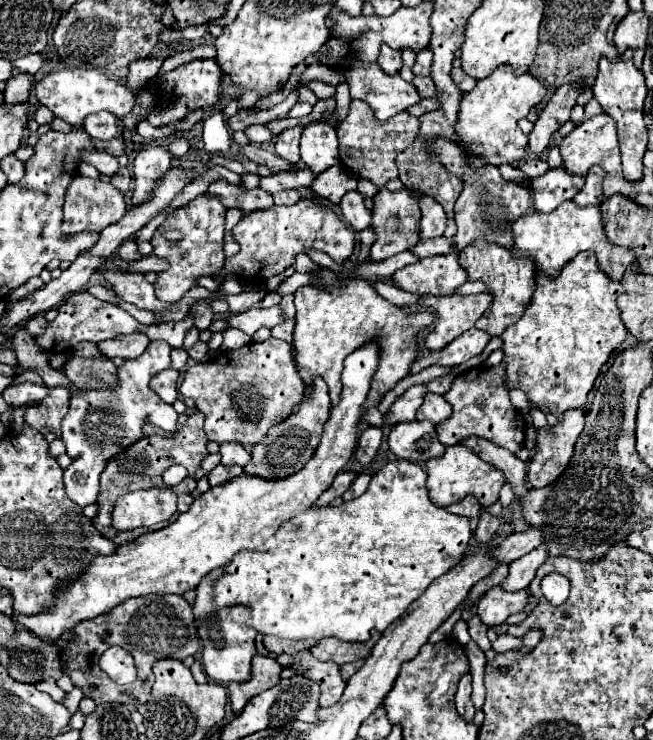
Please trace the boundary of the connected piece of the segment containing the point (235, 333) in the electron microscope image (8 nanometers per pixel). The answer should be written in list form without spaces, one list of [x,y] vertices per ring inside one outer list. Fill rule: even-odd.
[[[226,329],[224,333],[224,343],[222,343],[222,351],[230,351],[230,349],[238,349],[238,347],[244,347],[248,343],[252,343],[252,337],[246,335],[244,331],[240,329]]]

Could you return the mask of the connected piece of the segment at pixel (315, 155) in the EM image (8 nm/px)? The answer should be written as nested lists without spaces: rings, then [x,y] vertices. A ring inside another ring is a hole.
[[[312,123],[302,131],[300,153],[306,167],[314,169],[314,173],[322,173],[328,167],[340,163],[338,157],[338,137],[336,129],[328,123]]]

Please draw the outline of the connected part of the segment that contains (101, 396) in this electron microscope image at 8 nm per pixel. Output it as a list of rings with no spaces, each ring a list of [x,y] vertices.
[[[152,341],[148,349],[132,361],[126,361],[118,367],[120,385],[114,391],[82,391],[70,399],[70,409],[66,419],[62,421],[62,441],[66,445],[66,453],[72,459],[72,465],[64,471],[64,485],[68,497],[86,507],[96,503],[98,499],[98,477],[104,471],[104,465],[120,453],[124,445],[138,441],[142,437],[142,425],[146,419],[150,423],[162,427],[164,431],[174,431],[178,413],[172,405],[164,403],[154,391],[150,391],[150,379],[162,369],[170,367],[170,351],[172,347],[164,341]]]

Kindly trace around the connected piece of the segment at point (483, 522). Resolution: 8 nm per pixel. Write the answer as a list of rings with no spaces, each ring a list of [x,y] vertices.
[[[482,509],[480,511],[480,521],[478,521],[478,527],[476,527],[476,541],[478,543],[488,543],[492,537],[494,537],[494,533],[498,531],[498,527],[500,527],[500,517],[496,517],[496,515],[490,515],[486,509]]]

